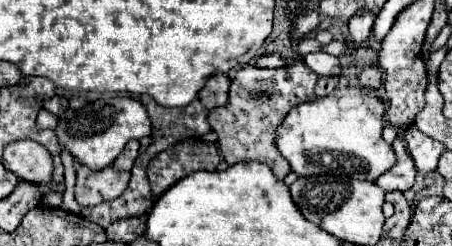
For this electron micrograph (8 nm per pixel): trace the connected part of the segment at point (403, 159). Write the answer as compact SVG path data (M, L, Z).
M401 137L393 141L393 151L397 155L397 163L389 171L385 171L385 175L377 177L375 183L385 191L407 191L415 183L415 175L417 175L415 161L409 155L405 141Z

